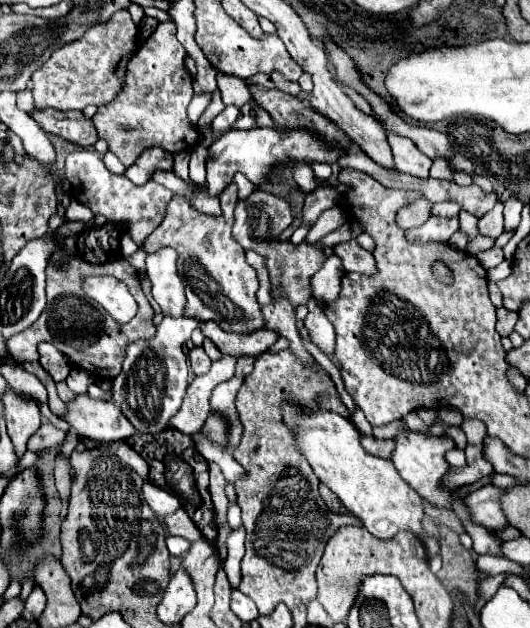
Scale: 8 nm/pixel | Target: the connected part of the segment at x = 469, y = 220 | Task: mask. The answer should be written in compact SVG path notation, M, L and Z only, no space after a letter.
M460 209L458 218L460 229L467 234L468 241L472 241L479 234L478 218L463 209Z

